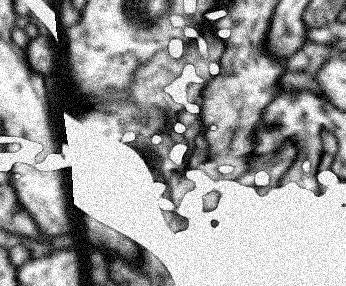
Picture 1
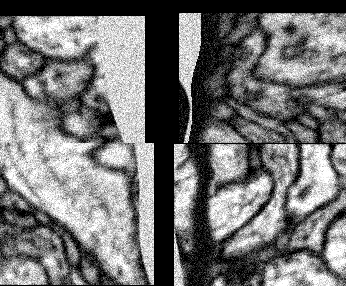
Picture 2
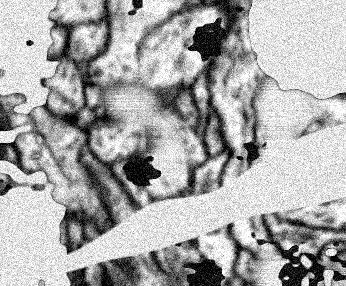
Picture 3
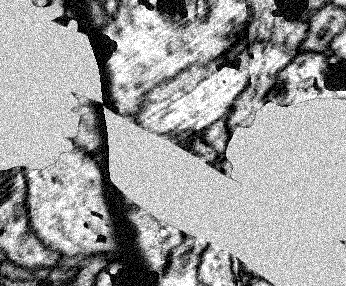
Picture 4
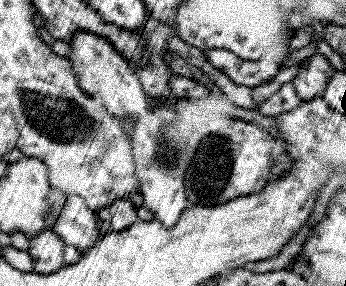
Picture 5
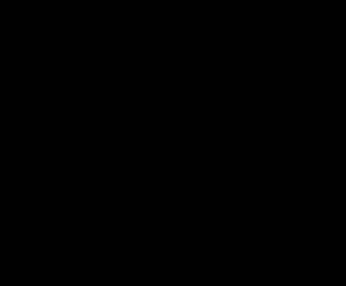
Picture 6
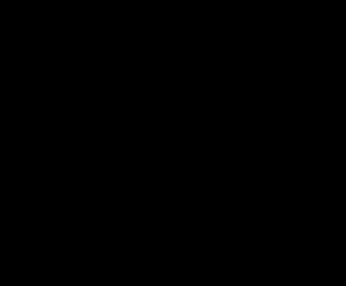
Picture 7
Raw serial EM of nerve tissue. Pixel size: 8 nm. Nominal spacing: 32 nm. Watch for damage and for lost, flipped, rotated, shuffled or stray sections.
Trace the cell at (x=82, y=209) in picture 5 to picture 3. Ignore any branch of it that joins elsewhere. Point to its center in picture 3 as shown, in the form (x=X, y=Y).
(x=86, y=42)

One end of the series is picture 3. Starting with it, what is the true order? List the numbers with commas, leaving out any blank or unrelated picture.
3, 4, 1, 2, 5

